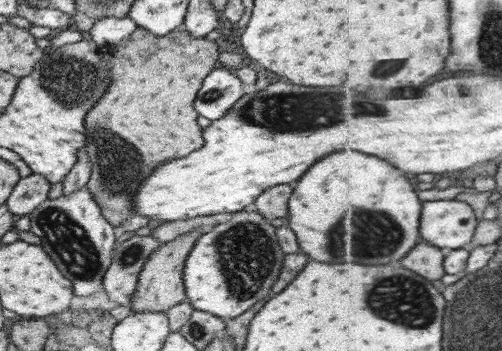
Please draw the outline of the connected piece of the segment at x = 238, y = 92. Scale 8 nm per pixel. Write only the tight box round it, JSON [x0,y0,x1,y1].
[194,68,244,121]

